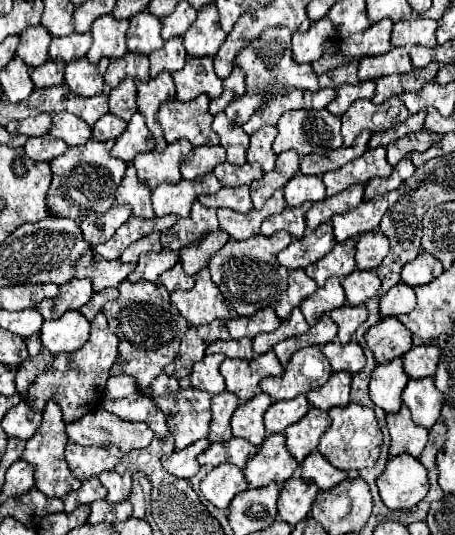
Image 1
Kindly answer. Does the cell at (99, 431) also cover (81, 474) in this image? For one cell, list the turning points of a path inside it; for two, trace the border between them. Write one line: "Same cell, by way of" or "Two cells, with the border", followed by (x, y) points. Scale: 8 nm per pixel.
Two cells, with the border (68, 444), (75, 444), (80, 446), (108, 446), (108, 444), (113, 444), (119, 447), (120, 451), (124, 455)

